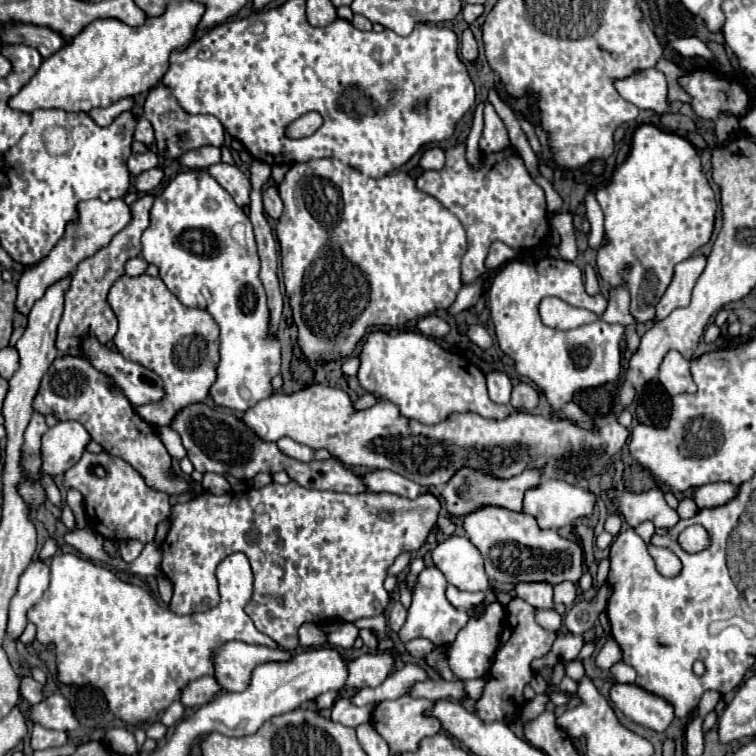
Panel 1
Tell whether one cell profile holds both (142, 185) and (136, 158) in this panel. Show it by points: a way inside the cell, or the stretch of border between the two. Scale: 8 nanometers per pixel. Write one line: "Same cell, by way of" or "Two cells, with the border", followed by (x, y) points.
Two cells, with the border (133, 179), (137, 177), (137, 175), (143, 173), (143, 171), (154, 169), (155, 167), (158, 167), (160, 165)

